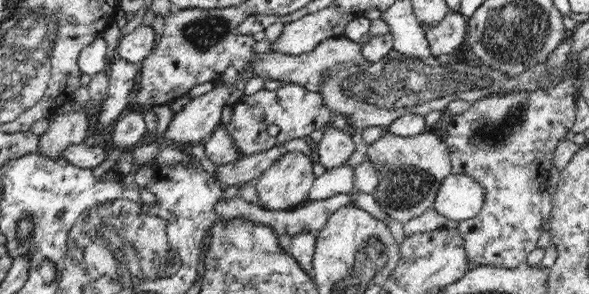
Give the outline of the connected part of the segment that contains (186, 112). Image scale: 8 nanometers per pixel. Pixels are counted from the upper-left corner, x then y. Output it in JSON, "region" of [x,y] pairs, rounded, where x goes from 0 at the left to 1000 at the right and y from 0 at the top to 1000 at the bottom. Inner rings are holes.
{"region":[[[372,282],[355,316],[329,330],[304,381],[297,384],[294,412],[287,418],[287,432],[280,439],[278,466],[292,473],[295,486],[304,490],[331,490],[345,486],[357,463],[363,435],[375,415],[375,378],[385,354],[389,323],[396,316],[399,293],[396,286]]]}

